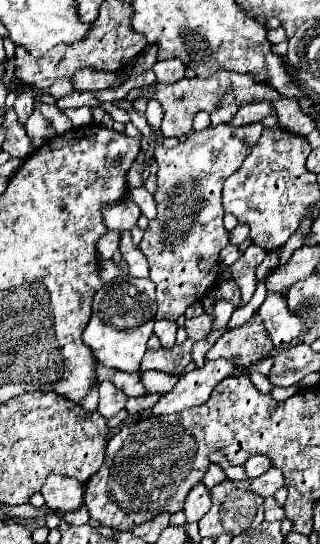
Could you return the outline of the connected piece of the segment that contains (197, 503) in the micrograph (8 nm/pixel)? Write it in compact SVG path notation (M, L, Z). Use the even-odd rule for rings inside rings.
M202 483L194 485L192 491L186 497L184 503L184 513L186 513L186 523L198 523L200 517L210 509L210 489Z

